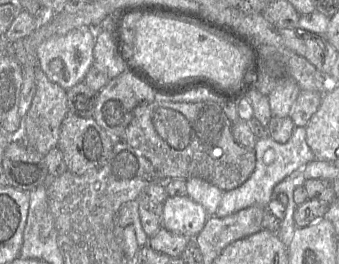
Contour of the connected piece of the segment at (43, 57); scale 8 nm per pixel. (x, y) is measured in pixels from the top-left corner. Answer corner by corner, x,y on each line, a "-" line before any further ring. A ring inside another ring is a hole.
78,28
62,36
52,36
37,47
35,52
37,64
50,81
67,90
82,82
93,65
94,44
95,30
90,28

